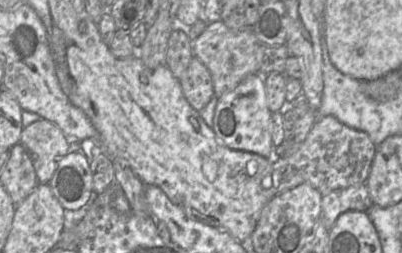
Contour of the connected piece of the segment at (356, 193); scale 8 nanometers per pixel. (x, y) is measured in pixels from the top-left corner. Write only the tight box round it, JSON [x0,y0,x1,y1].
[322,183,373,229]

